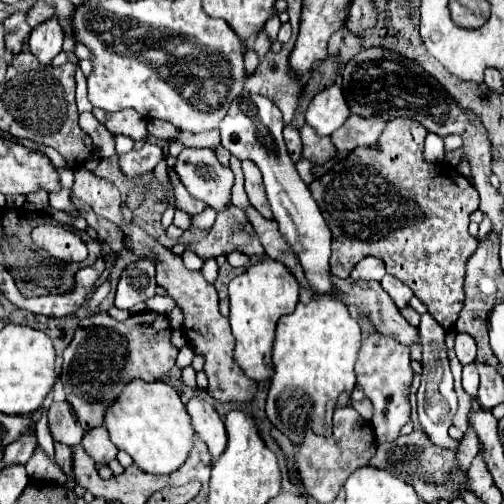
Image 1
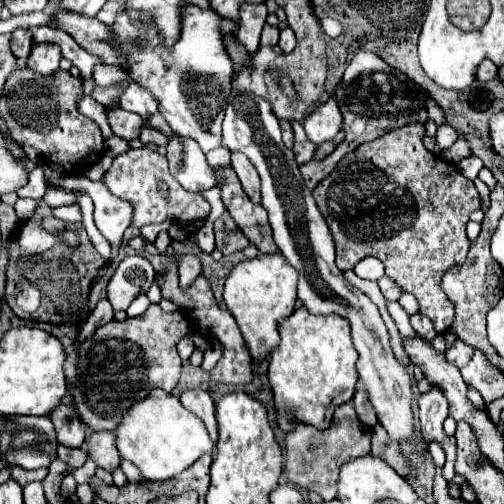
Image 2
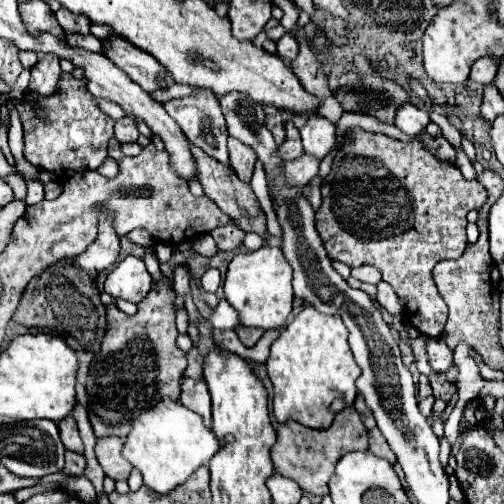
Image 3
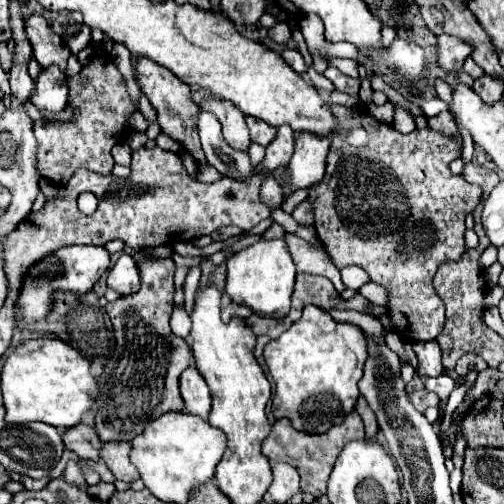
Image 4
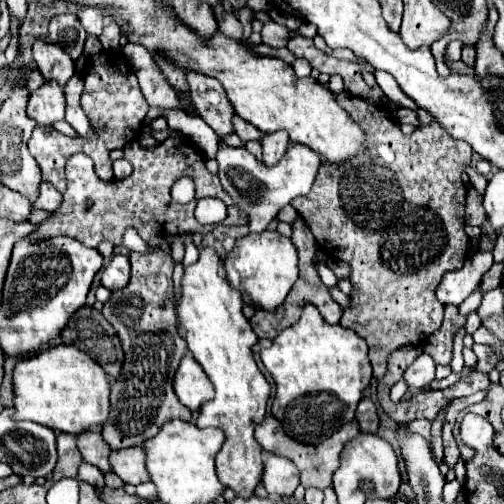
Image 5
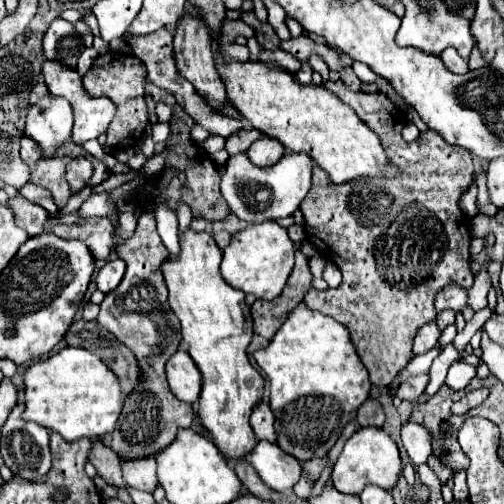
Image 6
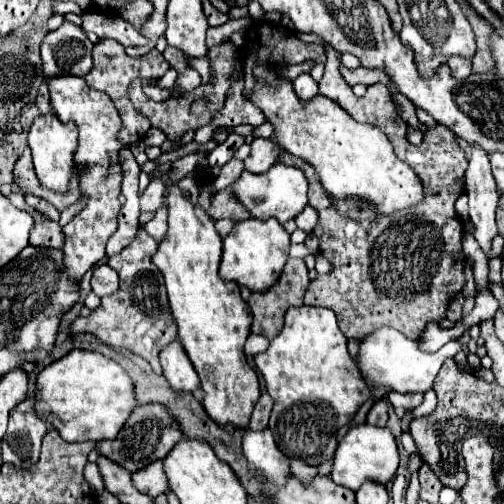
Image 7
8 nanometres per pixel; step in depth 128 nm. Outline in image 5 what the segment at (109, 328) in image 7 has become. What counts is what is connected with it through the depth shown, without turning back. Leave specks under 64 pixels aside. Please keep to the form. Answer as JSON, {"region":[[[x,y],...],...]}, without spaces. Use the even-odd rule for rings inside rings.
{"region":[[[152,236],[146,242],[150,248],[148,254],[130,252],[130,284],[114,290],[102,308],[104,318],[114,326],[122,340],[126,354],[122,372],[112,384],[110,418],[102,430],[102,436],[112,450],[144,446],[144,440],[156,436],[168,420],[192,420],[192,412],[178,402],[172,390],[172,378],[182,354],[186,352],[186,340],[180,336],[176,326],[172,284],[174,260],[162,250],[162,240],[162,236]]]}

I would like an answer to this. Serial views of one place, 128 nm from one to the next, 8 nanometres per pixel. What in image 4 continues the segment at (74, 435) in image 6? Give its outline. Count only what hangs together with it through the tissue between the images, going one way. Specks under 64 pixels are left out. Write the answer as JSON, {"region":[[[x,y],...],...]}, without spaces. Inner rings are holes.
{"region":[[[58,338],[26,340],[8,356],[2,370],[2,396],[10,424],[44,422],[72,428],[90,412],[96,390],[98,380],[90,374],[90,360]]]}

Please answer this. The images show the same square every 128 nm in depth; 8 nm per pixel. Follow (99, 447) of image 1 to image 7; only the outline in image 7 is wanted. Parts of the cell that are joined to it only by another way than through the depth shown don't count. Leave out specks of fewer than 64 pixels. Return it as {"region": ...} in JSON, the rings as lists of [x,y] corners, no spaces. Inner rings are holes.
{"region":[[[160,460],[148,464],[140,472],[134,472],[132,482],[142,494],[148,494],[150,498],[156,498],[168,490],[168,478],[164,476],[164,464]]]}

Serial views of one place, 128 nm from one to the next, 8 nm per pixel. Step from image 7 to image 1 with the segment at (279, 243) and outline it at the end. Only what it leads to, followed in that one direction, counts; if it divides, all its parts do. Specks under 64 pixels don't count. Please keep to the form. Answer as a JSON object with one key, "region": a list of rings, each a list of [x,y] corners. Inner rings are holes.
{"region":[[[266,260],[248,266],[240,276],[228,284],[230,298],[230,326],[236,338],[234,360],[240,364],[244,374],[252,380],[266,380],[272,376],[272,344],[276,336],[276,322],[280,316],[290,314],[298,304],[298,282],[292,272],[276,262]]]}

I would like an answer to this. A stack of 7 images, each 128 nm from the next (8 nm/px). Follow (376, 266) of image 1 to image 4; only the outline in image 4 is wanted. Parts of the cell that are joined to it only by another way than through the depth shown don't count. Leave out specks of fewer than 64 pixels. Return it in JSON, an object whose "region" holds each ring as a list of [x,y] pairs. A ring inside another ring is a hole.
{"region":[[[360,266],[340,268],[340,276],[342,276],[344,286],[346,286],[346,288],[352,288],[352,290],[358,290],[362,284],[370,282],[370,276],[368,276]]]}

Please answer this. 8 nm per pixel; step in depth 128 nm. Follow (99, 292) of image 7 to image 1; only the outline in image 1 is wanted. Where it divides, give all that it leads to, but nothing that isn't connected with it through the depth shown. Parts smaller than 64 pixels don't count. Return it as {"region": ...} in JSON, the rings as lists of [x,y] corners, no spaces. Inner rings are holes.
{"region":[[[138,258],[130,262],[118,282],[114,306],[120,310],[128,310],[146,298],[154,296],[156,280],[154,280],[154,264],[148,258]]]}

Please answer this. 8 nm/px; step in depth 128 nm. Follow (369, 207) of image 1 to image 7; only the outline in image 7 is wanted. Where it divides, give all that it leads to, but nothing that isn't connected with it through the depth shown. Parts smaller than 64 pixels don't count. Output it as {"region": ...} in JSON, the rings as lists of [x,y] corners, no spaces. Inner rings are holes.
{"region":[[[322,44],[328,64],[326,64],[326,72],[324,78],[320,80],[320,94],[334,100],[336,104],[340,104],[350,116],[354,116],[356,122],[368,122],[378,126],[380,130],[384,130],[390,138],[390,142],[394,144],[394,152],[396,154],[404,154],[404,162],[408,162],[414,172],[418,174],[418,178],[424,184],[424,200],[416,206],[412,206],[410,210],[404,212],[396,212],[390,216],[376,216],[364,202],[360,204],[358,200],[350,198],[350,200],[336,200],[332,196],[326,194],[326,190],[322,188],[316,172],[312,166],[308,166],[304,160],[290,156],[288,152],[280,152],[278,160],[290,166],[300,168],[306,174],[306,180],[310,184],[308,190],[308,204],[318,212],[318,224],[314,228],[314,234],[320,238],[320,254],[324,258],[330,260],[332,270],[330,274],[320,274],[316,280],[310,282],[306,294],[304,294],[304,304],[306,306],[322,306],[322,308],[330,308],[336,318],[338,318],[338,326],[344,332],[346,338],[356,338],[362,340],[364,336],[368,336],[372,332],[372,328],[378,326],[392,326],[396,330],[400,330],[402,334],[418,340],[426,328],[428,322],[440,322],[446,316],[448,304],[450,300],[460,294],[462,286],[464,286],[464,266],[466,266],[466,256],[462,252],[462,220],[454,210],[454,202],[456,198],[462,194],[464,190],[464,172],[468,166],[468,160],[464,156],[464,152],[460,150],[460,146],[456,144],[456,136],[444,128],[442,124],[436,124],[434,128],[430,128],[424,134],[424,142],[420,146],[412,146],[406,140],[406,122],[400,118],[394,100],[390,96],[390,90],[384,84],[374,84],[366,90],[366,94],[362,98],[356,98],[352,94],[350,84],[342,78],[340,70],[338,70],[338,60],[340,54],[338,50],[334,50],[330,44]]]}

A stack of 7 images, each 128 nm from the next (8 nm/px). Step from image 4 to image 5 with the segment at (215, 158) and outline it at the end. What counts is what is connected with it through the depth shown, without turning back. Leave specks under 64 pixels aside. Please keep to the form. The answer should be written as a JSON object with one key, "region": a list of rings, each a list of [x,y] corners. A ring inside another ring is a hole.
{"region":[[[222,144],[218,146],[216,160],[220,164],[218,176],[224,190],[232,196],[232,200],[236,200],[236,206],[242,212],[248,212],[250,232],[264,232],[284,206],[288,206],[296,196],[306,196],[320,168],[320,156],[302,144],[290,144],[282,160],[270,168],[258,162],[248,150],[228,148]]]}

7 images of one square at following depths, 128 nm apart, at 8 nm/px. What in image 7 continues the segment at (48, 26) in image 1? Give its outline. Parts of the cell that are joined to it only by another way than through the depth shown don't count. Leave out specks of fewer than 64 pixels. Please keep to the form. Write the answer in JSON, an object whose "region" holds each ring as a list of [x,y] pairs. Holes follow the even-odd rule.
{"region":[[[50,112],[50,114],[34,120],[34,124],[30,128],[30,134],[28,134],[28,146],[32,150],[36,176],[42,184],[42,188],[58,192],[58,194],[66,194],[70,190],[70,182],[74,178],[76,128],[72,124],[60,124],[60,120]]]}

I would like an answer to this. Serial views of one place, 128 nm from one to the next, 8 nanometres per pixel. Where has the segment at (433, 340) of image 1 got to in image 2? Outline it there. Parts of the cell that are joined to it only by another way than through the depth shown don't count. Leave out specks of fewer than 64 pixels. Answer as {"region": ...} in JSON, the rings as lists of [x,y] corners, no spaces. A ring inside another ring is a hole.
{"region":[[[422,314],[410,316],[410,324],[412,324],[412,328],[418,332],[418,336],[424,336],[428,342],[436,336],[436,330],[434,330],[432,322],[430,322],[426,316],[422,316]],[[432,386],[432,390],[418,400],[420,406],[420,426],[422,426],[422,436],[432,442],[438,440],[446,452],[446,464],[444,464],[444,478],[448,482],[454,478],[454,458],[456,458],[456,440],[454,436],[446,436],[442,432],[442,422],[448,416],[448,402],[444,394]]]}

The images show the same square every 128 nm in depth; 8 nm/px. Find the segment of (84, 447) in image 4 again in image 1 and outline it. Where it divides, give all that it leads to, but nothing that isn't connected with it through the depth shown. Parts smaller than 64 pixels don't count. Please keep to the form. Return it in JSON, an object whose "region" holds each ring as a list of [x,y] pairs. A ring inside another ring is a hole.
{"region":[[[54,402],[50,406],[48,426],[54,442],[62,442],[66,446],[78,446],[84,438],[84,428],[80,428],[80,422],[68,402]]]}

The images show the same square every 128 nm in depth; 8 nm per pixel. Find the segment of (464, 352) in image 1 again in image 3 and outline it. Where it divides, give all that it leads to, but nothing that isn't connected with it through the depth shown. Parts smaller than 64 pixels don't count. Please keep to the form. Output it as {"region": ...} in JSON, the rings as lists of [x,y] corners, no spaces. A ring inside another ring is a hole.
{"region":[[[428,338],[426,354],[432,370],[446,372],[452,366],[452,350],[444,344],[444,338]]]}

